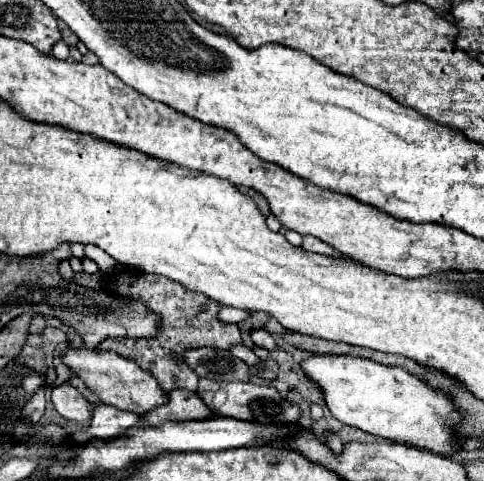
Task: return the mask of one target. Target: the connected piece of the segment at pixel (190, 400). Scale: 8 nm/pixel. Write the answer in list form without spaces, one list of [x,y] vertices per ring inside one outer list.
[[[173,390],[169,392],[169,402],[143,414],[141,420],[145,424],[163,424],[163,422],[185,422],[185,420],[205,420],[215,416],[211,408],[205,408],[205,402],[197,396],[197,392],[189,390]]]

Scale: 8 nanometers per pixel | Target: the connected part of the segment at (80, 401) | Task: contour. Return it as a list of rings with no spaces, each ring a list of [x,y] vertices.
[[[69,382],[53,388],[53,406],[57,408],[57,412],[67,418],[67,420],[75,420],[75,422],[85,422],[89,420],[89,404],[83,398],[83,394],[73,388]]]

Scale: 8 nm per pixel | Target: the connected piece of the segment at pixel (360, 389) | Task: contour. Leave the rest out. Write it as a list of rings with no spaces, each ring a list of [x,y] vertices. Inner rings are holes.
[[[315,354],[303,362],[303,370],[321,386],[331,414],[343,424],[441,456],[457,454],[463,448],[463,436],[457,432],[463,422],[463,412],[445,392],[411,376],[403,368],[353,356]]]

